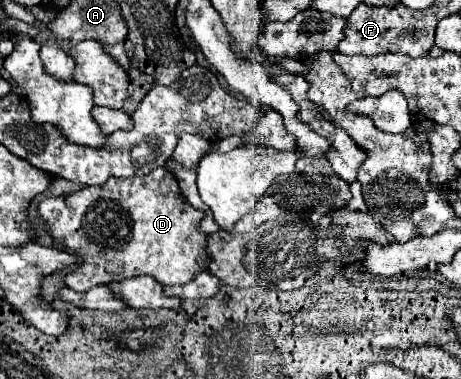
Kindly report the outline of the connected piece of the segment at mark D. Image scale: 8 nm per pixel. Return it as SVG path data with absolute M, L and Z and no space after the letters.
M163 167L153 169L145 177L109 179L105 185L83 187L81 191L71 195L43 199L39 203L39 219L47 225L47 231L55 243L73 251L81 259L75 271L63 277L65 287L73 291L87 291L95 285L119 283L123 279L141 277L141 275L149 275L161 285L179 285L193 279L197 271L205 271L205 267L199 267L197 263L205 239L205 235L197 231L203 213L191 207L181 193L177 197L177 181Z

